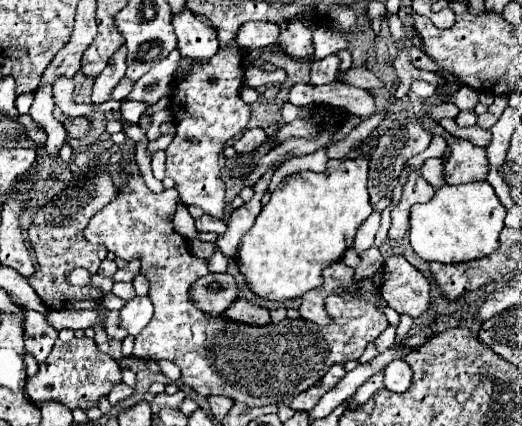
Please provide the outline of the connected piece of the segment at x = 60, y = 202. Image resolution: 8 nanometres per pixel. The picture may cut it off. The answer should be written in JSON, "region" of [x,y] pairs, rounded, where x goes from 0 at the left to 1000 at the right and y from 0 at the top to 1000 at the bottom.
{"region":[[[195,385],[195,399],[169,404],[161,423],[138,432],[134,441],[119,446],[111,460],[103,460],[88,484],[80,484],[65,521],[54,540],[57,573],[73,606],[73,638],[54,657],[57,671],[69,681],[69,690],[80,700],[80,709],[100,728],[161,728],[161,723],[188,723],[199,728],[192,714],[195,685],[169,671],[138,671],[130,667],[130,643],[142,629],[165,629],[169,638],[184,643],[192,615],[203,606],[203,582],[184,582],[161,563],[161,526],[199,484],[207,469],[222,460],[222,437],[215,432],[215,418],[207,399]]]}

